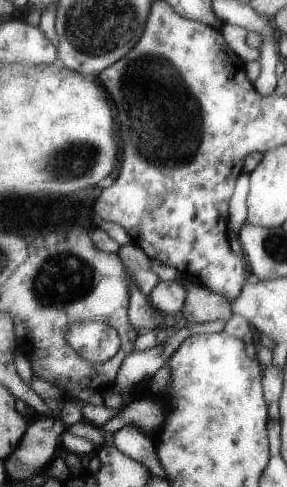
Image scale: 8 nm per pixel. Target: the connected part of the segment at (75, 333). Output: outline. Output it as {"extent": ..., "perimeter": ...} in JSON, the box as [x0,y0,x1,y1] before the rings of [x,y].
{"extent":[62,321,123,363],"perimeter":[[[76,321],[62,333],[63,343],[76,349],[94,363],[106,363],[120,353],[123,339],[120,331],[99,321]]]}

